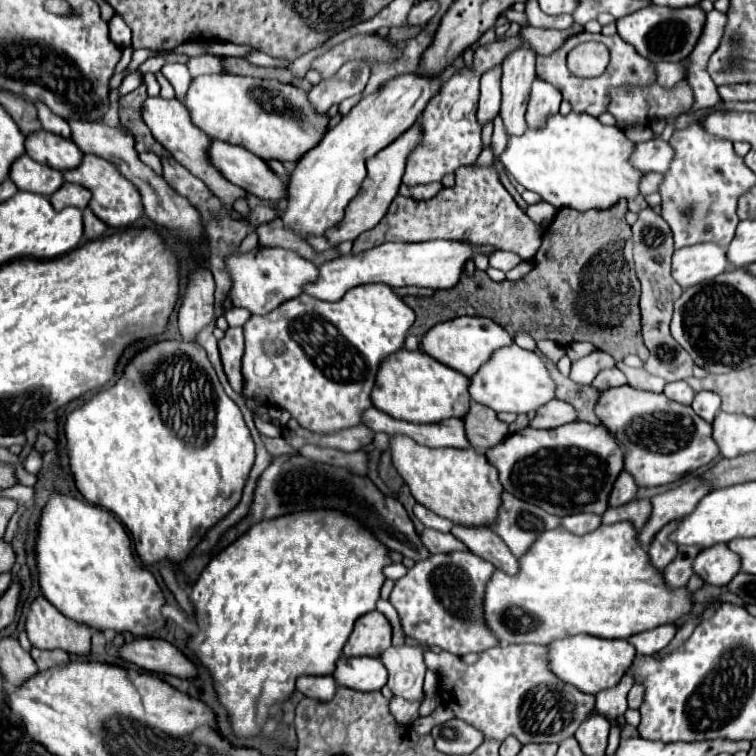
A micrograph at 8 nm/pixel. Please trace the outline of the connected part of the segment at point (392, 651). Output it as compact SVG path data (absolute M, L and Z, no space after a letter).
M389 647L381 655L381 661L389 671L387 687L393 691L395 697L403 697L405 701L423 699L425 663L421 647Z

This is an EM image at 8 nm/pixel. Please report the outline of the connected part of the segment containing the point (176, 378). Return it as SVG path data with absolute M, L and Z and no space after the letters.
M165 339L165 341L153 343L145 349L141 349L125 365L123 375L119 377L119 381L113 387L99 391L85 405L77 407L75 411L71 411L67 415L65 437L67 437L67 449L69 449L69 467L71 467L71 473L73 473L79 493L89 503L111 511L125 525L125 529L133 535L135 549L143 563L157 563L161 559L171 559L175 563L183 561L191 553L191 549L201 541L205 531L211 525L215 525L221 517L225 517L239 503L245 479L247 479L247 475L253 467L253 459L255 459L255 445L249 435L249 427L245 425L239 407L233 403L233 399L229 399L223 385L219 383L217 373L209 361L205 349L201 349L201 345L195 341L179 341L179 339Z

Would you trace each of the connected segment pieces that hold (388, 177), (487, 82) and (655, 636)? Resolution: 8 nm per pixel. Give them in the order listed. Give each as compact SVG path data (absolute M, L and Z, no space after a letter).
M421 119L417 121L417 125L409 127L401 137L397 137L391 145L387 145L385 149L381 149L375 157L371 157L367 161L367 179L363 181L361 191L357 193L357 197L349 203L347 211L345 211L345 219L341 221L341 225L337 229L331 229L325 237L329 239L329 243L337 245L341 241L355 241L363 231L373 229L377 225L377 221L381 221L381 217L385 215L385 211L389 209L389 203L393 201L393 197L398 194L399 185L401 185L401 177L405 171L405 163L407 157L411 153L411 149L421 141Z
M495 65L487 73L481 75L481 99L477 119L481 125L493 121L499 113L501 103L501 65Z
M659 625L655 629L637 633L637 635L629 637L627 641L637 649L639 655L655 655L671 643L675 633L677 633L675 625Z

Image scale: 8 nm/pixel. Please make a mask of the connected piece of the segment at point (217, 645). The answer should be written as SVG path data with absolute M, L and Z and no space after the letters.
M303 511L303 513L295 513L295 515L277 517L271 521L261 521L209 561L209 565L201 571L199 579L193 583L191 593L189 593L189 601L195 607L197 633L187 639L187 647L197 655L197 659L211 673L217 699L227 709L229 725L231 725L231 731L235 733L235 737L247 739L247 737L259 735L261 729L265 727L265 723L271 719L271 709L275 705L279 705L281 701L287 701L293 695L297 677L301 677L301 675L333 675L333 669L337 665L337 659L341 657L343 645L349 639L353 623L363 613L369 613L375 609L379 591L385 581L383 567L389 563L391 563L391 559L387 557L387 549L377 539L373 539L373 535L369 535L367 529L363 529L355 519L351 519L339 511Z

